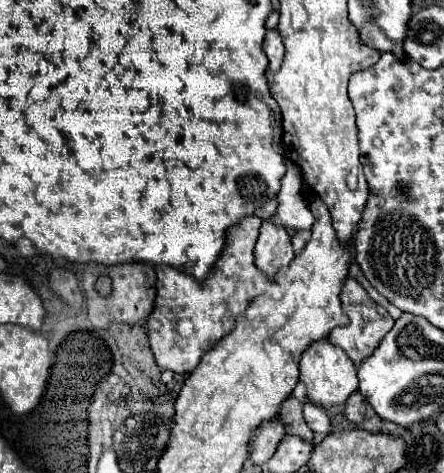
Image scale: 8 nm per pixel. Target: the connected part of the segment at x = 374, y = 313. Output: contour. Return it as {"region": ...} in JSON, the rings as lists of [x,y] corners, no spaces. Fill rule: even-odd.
{"region":[[[348,277],[344,281],[342,293],[340,293],[340,301],[342,301],[342,309],[344,309],[344,313],[346,313],[346,317],[350,321],[348,321],[348,325],[336,327],[334,331],[331,331],[328,340],[332,345],[342,347],[346,351],[346,355],[354,361],[354,365],[360,367],[362,361],[374,353],[374,349],[378,347],[382,337],[392,329],[394,319],[388,315],[388,311],[384,307],[374,303],[374,299],[366,293],[366,289],[354,277]]]}

